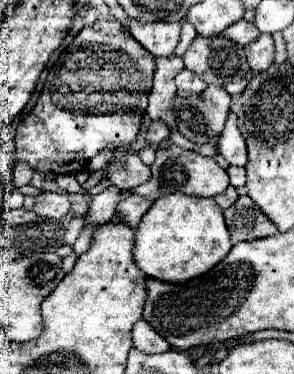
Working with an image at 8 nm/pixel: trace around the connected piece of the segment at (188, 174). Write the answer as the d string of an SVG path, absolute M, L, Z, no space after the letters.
M177 145L171 147L157 147L155 149L155 161L151 165L151 181L139 185L133 189L137 195L149 195L153 199L181 191L187 195L201 195L201 197L213 197L217 193L223 193L229 185L227 171L211 157L203 157L193 151L185 151Z

